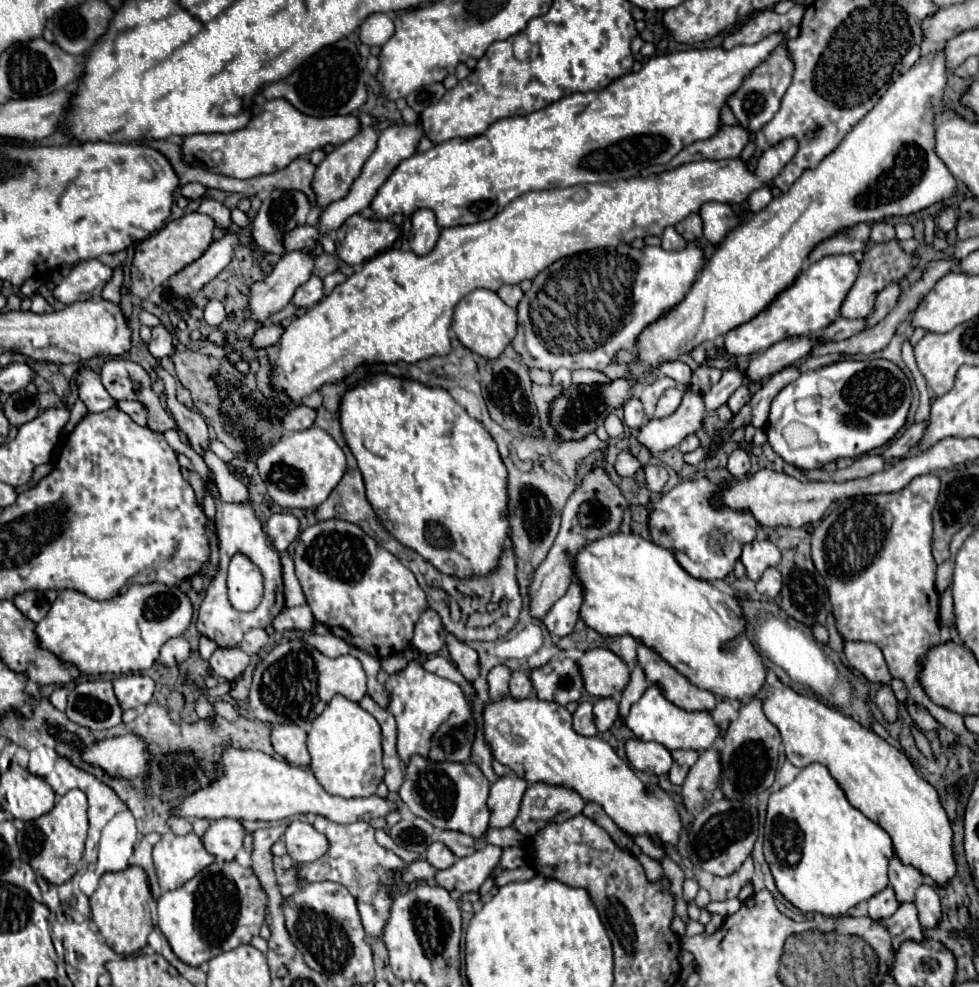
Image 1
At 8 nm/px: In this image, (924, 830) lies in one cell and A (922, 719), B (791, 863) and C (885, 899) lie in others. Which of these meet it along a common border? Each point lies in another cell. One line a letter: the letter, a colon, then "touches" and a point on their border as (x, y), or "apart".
A: apart
B: touches (851, 803)
C: apart

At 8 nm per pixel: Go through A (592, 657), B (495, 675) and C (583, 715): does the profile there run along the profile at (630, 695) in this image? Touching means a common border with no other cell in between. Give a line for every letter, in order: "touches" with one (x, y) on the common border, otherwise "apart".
A: touches (626, 685)
B: apart
C: apart

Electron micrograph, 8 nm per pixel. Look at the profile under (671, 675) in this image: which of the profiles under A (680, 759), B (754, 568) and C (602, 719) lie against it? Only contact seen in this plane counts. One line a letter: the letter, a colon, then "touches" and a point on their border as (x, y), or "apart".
A: apart
B: apart
C: apart

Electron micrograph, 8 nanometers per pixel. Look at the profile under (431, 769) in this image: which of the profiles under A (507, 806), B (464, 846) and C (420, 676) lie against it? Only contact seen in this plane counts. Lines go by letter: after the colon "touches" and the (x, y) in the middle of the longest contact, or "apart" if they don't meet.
A: touches (487, 806)
B: touches (462, 832)
C: touches (435, 761)

